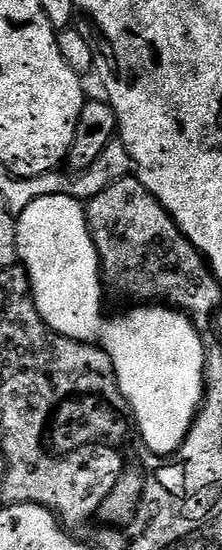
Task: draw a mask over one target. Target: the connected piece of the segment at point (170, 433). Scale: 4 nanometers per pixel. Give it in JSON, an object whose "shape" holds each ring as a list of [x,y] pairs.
{"shape":[[[52,194],[51,196],[43,196],[39,200],[35,200],[31,204],[27,204],[27,208],[23,208],[21,214],[16,215],[17,220],[17,257],[20,265],[24,266],[25,273],[29,276],[29,289],[33,291],[33,302],[37,306],[37,311],[46,326],[50,326],[56,334],[67,336],[76,342],[87,342],[94,346],[99,346],[107,352],[107,356],[111,360],[115,368],[115,376],[119,388],[123,392],[123,396],[129,405],[130,415],[136,425],[137,433],[140,434],[142,440],[147,444],[147,448],[151,448],[151,452],[162,456],[176,455],[179,447],[185,443],[185,438],[189,434],[189,429],[193,426],[193,421],[197,419],[199,411],[202,409],[205,401],[205,350],[201,332],[193,325],[192,319],[186,313],[182,313],[177,308],[170,308],[165,304],[137,304],[126,314],[121,314],[118,318],[108,318],[105,315],[105,302],[101,299],[103,293],[103,283],[101,277],[101,260],[97,255],[96,246],[92,240],[92,234],[86,222],[86,207],[82,205],[78,199],[72,198],[69,194]]]}

